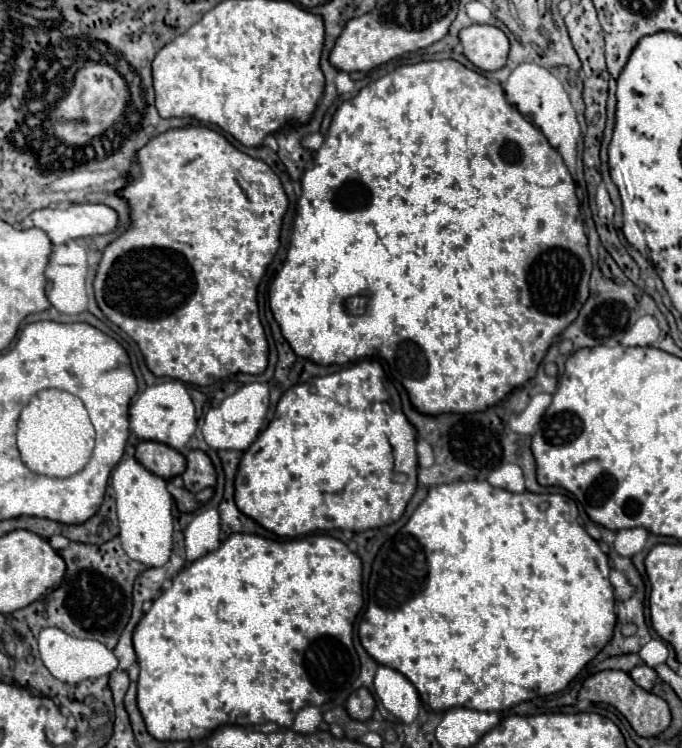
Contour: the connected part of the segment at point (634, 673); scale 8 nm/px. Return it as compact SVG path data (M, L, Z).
M645 664L635 666L629 674L631 674L631 678L635 680L635 684L639 684L639 686L645 688L645 690L651 690L653 684L655 684L655 678L657 678L657 672L655 672L651 666L645 666Z

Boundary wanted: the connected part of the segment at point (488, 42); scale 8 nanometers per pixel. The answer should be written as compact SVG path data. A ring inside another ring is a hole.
M473 24L461 30L459 34L465 56L479 70L499 70L507 62L509 54L509 38L503 30L495 26Z

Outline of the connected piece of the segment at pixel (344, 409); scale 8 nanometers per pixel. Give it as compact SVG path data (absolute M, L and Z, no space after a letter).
M363 360L357 362L351 368L345 368L341 372L335 374L327 374L327 376L317 376L311 382L303 382L297 384L293 388L289 388L275 410L273 420L269 422L269 426L259 434L259 438L251 444L249 450L245 450L241 464L239 464L239 472L235 478L235 502L237 508L257 520L263 528L275 532L281 538L299 538L305 536L309 532L317 532L317 530L353 530L353 532L363 532L375 526L387 526L391 522L397 522L405 508L407 502L411 500L411 496L417 490L417 452L415 452L415 444L417 444L417 432L413 430L413 424L407 420L407 416L403 414L401 408L401 398L397 388L385 378L383 366L375 360Z

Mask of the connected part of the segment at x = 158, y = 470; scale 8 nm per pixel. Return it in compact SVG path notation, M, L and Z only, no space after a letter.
M139 442L135 458L153 474L171 480L185 472L185 456L161 442Z

